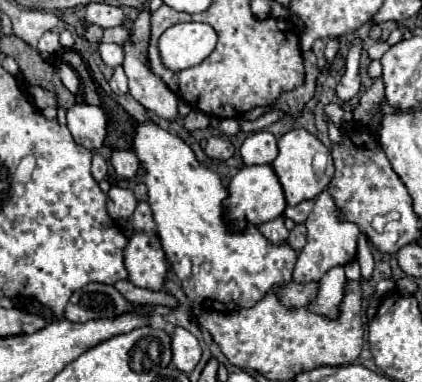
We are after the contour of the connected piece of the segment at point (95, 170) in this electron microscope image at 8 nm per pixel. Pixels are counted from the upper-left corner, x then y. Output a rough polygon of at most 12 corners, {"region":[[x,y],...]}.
{"region":[[100,153],[92,155],[92,175],[102,181],[108,173],[108,161]]}

